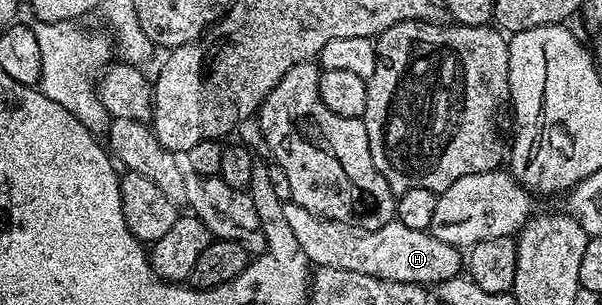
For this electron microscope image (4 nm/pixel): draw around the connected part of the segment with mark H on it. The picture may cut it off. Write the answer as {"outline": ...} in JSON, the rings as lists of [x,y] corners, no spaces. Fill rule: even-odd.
{"outline":[[[292,202],[282,203],[280,209],[281,216],[287,218],[289,232],[295,234],[297,247],[303,250],[310,265],[317,268],[355,270],[355,274],[371,274],[371,278],[422,286],[436,286],[462,275],[462,249],[439,242],[439,238],[429,232],[410,230],[396,218],[387,226],[379,226],[379,230],[363,230],[343,222],[325,220]]]}

